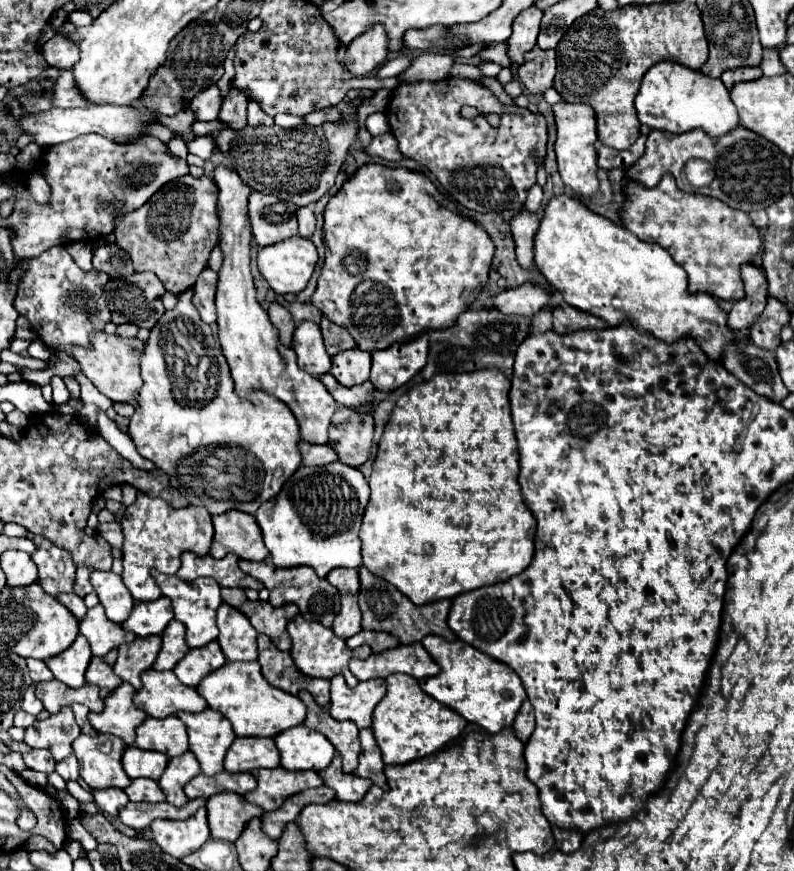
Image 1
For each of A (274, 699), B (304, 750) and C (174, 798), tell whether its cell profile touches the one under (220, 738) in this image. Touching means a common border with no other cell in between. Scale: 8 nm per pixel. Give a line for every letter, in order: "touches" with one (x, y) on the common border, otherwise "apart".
A: touches (224, 717)
B: apart
C: touches (196, 759)

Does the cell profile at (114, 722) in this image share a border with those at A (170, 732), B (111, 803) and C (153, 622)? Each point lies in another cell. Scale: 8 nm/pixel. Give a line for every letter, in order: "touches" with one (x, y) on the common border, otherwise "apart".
A: touches (136, 730)
B: apart
C: apart

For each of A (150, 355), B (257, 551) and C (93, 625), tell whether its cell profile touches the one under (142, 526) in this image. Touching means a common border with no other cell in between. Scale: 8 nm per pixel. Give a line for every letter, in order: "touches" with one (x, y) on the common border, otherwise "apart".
A: touches (202, 507)
B: touches (212, 536)
C: apart

